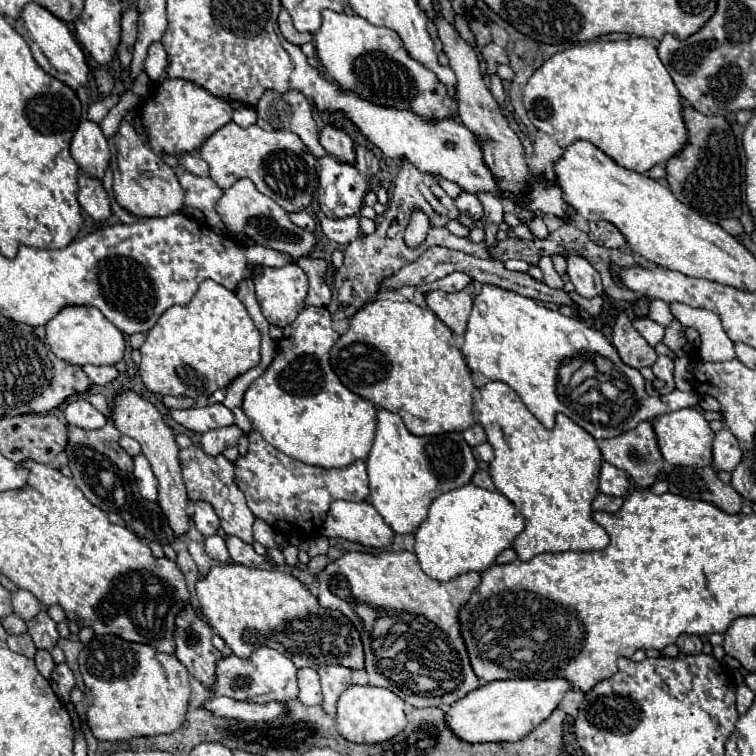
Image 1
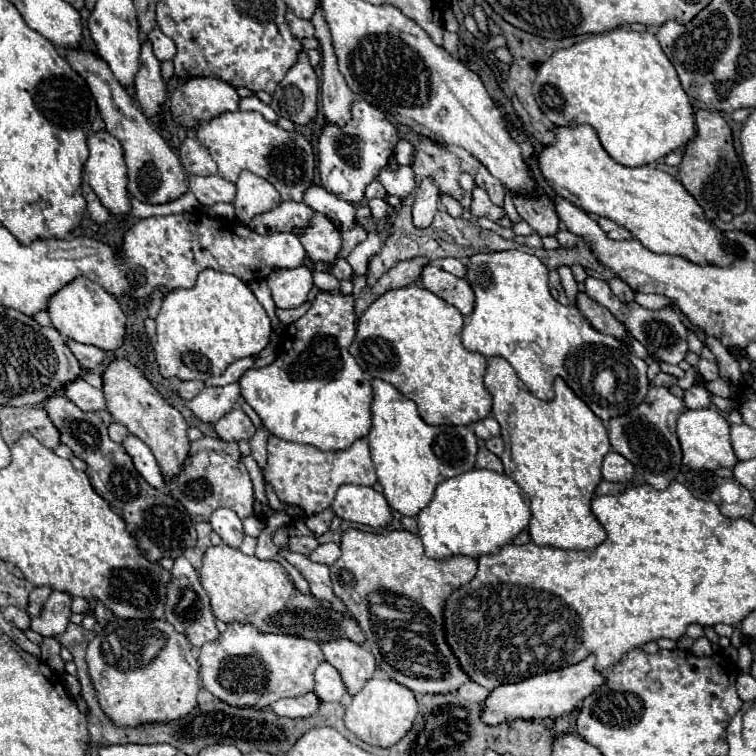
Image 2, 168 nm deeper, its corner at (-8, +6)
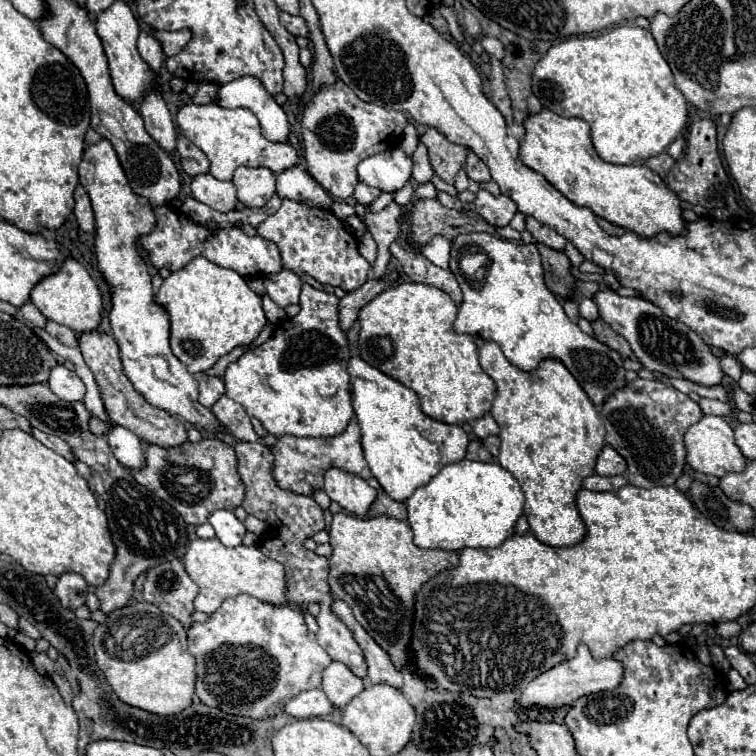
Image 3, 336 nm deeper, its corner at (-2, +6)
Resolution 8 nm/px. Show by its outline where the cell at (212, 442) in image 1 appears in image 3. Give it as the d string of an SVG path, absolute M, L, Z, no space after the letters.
M221 396L215 406L211 408L211 412L215 414L215 418L219 420L219 424L237 440L243 442L265 442L265 438L259 438L251 426L251 420L245 412L245 408L237 402L233 402L227 396Z

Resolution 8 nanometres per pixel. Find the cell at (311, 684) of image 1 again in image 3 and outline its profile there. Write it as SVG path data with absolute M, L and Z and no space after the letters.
M331 662L323 670L321 690L327 694L331 704L337 708L345 708L347 702L363 690L363 680L359 680L345 664Z

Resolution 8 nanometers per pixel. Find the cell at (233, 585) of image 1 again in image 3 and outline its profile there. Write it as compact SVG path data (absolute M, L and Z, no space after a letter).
M195 538L187 544L183 564L191 580L199 586L199 594L195 598L197 612L213 614L223 604L223 600L239 594L251 594L257 600L273 606L287 606L289 602L283 566L277 560L267 558L257 546L225 548L217 538L211 538L211 540Z

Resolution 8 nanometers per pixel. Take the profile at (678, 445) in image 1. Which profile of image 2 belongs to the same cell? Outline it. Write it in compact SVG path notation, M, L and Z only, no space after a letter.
M713 408L705 410L687 410L679 416L677 436L683 448L683 462L695 470L717 470L721 466L733 468L737 464L737 456L729 438L729 422Z

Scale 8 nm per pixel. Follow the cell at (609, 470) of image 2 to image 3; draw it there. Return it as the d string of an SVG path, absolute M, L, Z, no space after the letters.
M605 446L597 458L597 466L595 472L599 476L617 476L617 474L625 474L627 472L627 462L611 448Z

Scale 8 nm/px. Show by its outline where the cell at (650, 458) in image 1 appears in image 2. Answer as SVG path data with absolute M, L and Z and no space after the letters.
M649 386L645 400L627 412L625 416L617 416L609 420L609 442L615 452L625 456L633 466L635 472L653 488L665 490L681 470L681 446L677 440L677 416L685 412L685 402L669 392L665 386Z

